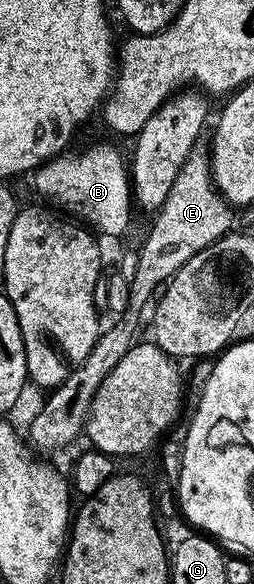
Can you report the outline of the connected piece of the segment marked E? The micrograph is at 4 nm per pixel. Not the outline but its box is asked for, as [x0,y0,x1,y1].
[131,149,233,302]

